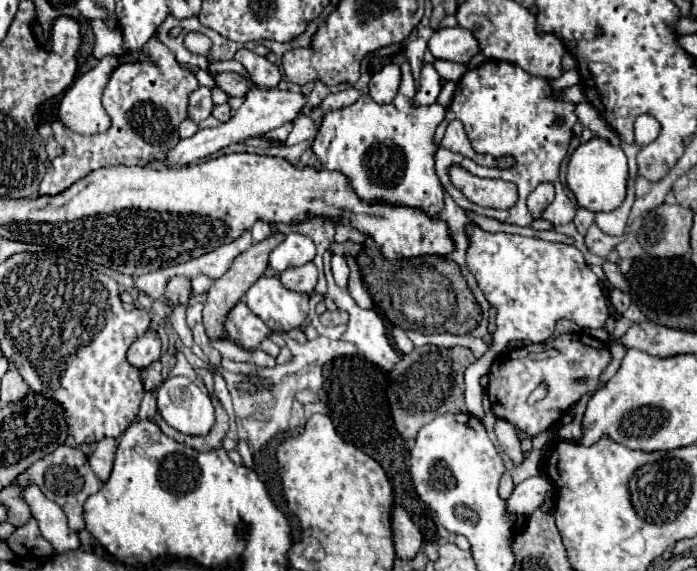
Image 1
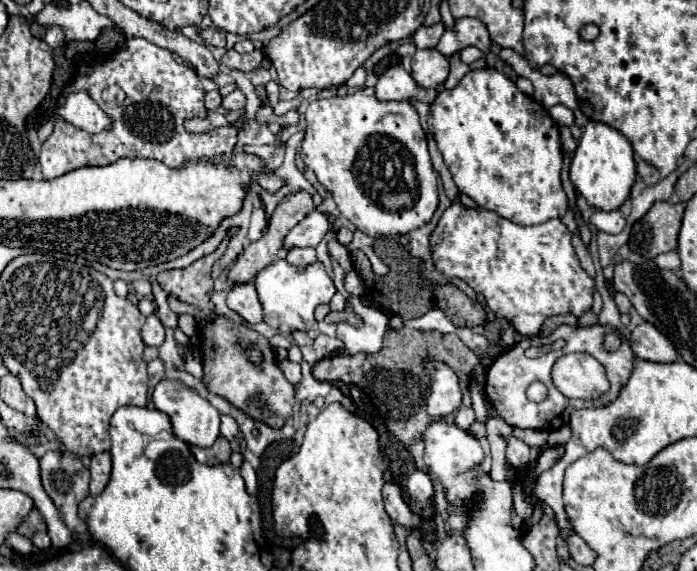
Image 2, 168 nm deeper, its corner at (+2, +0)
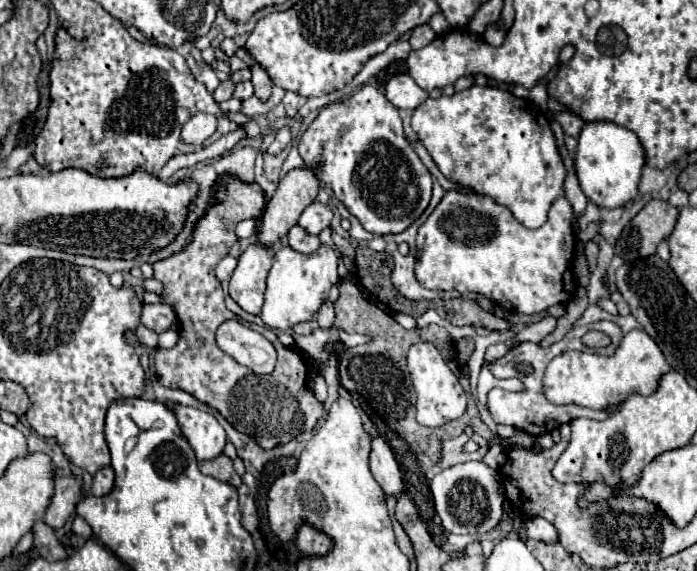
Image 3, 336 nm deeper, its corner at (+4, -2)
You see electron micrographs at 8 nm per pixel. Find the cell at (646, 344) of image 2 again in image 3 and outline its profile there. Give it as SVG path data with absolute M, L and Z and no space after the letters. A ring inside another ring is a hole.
M644 330L628 332L614 356L590 352L564 352L556 356L544 376L544 394L552 404L578 404L586 408L616 408L630 394L652 394L662 374L670 370L662 350Z

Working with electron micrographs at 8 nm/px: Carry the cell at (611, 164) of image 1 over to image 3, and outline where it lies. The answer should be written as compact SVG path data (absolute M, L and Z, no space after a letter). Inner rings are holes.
M586 122L574 158L576 176L584 196L598 208L618 208L638 196L638 182L644 166L644 152L634 132L614 122Z

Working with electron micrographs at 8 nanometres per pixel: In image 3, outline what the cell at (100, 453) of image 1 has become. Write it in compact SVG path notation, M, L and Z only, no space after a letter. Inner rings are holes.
M104 466L94 474L90 494L92 496L104 496L104 494L108 494L112 490L112 486L114 486L114 470L110 466Z

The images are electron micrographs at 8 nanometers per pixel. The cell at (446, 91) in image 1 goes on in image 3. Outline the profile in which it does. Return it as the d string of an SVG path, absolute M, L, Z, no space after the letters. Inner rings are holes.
M396 74L386 84L386 98L396 108L418 108L428 98L428 92L422 90L408 74Z

